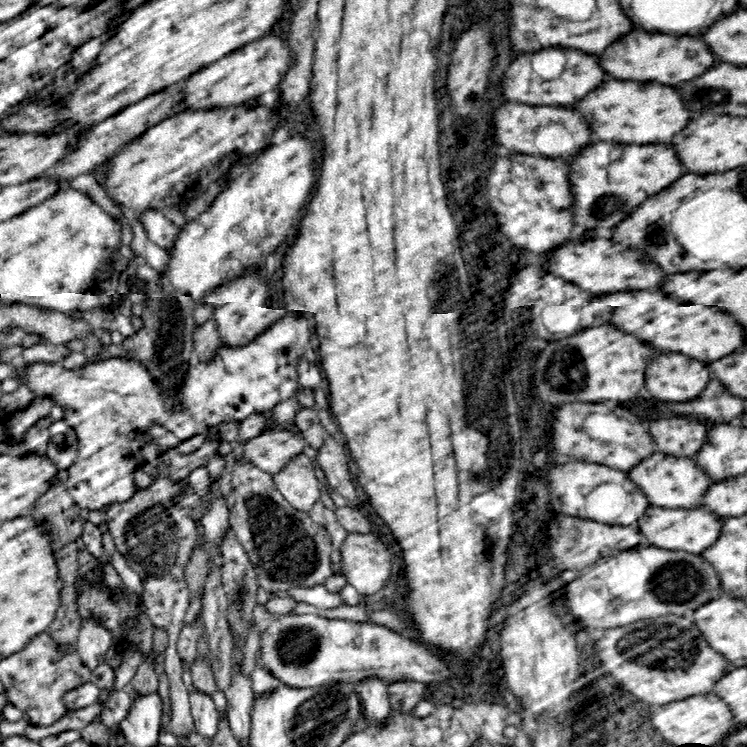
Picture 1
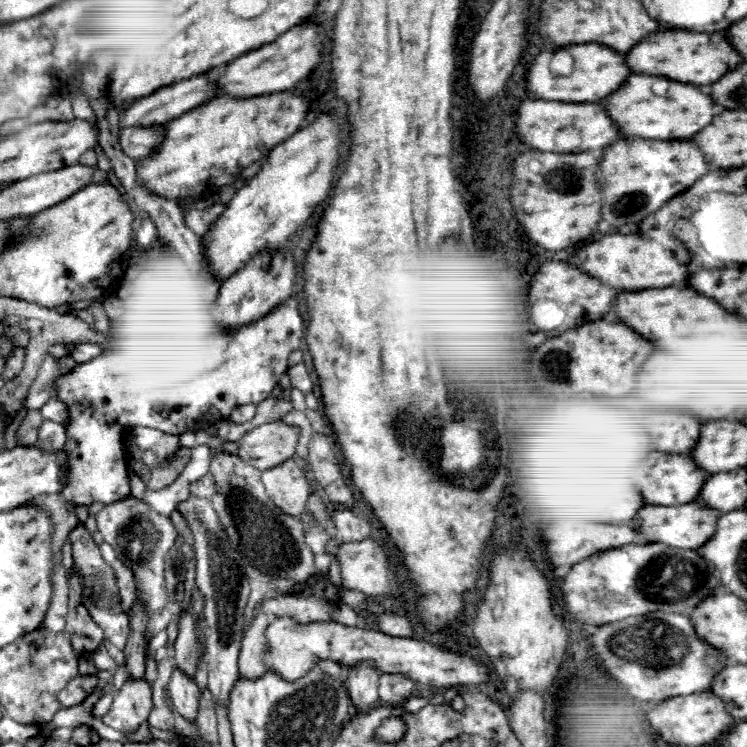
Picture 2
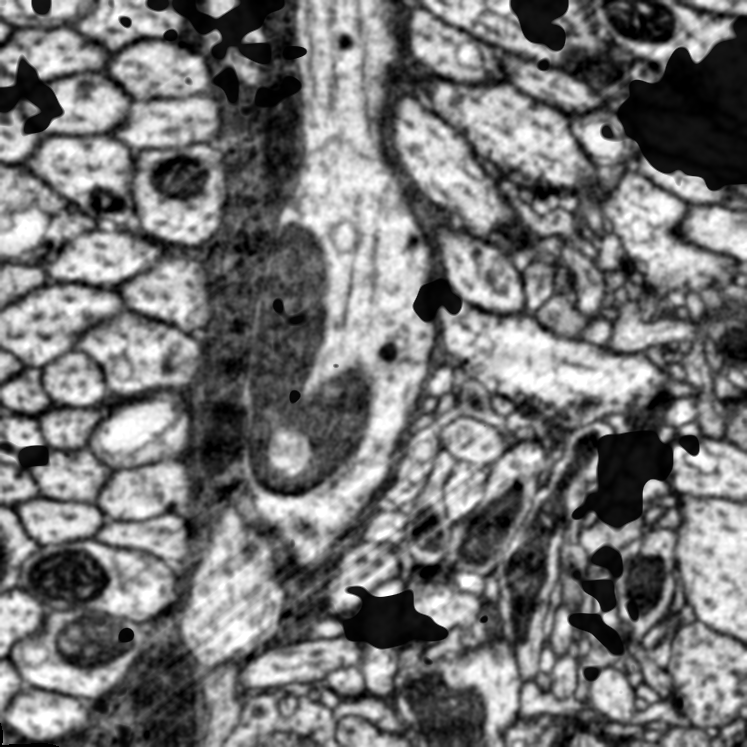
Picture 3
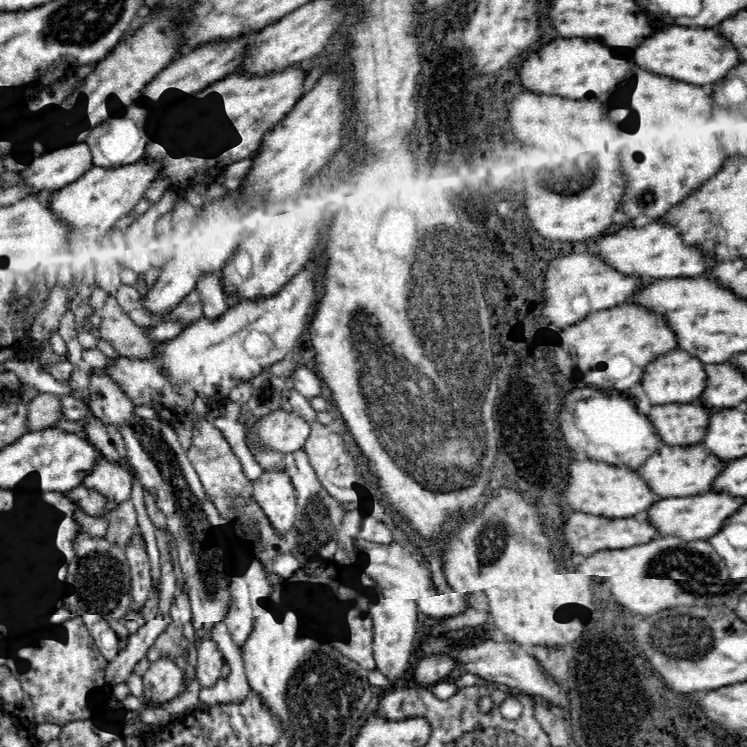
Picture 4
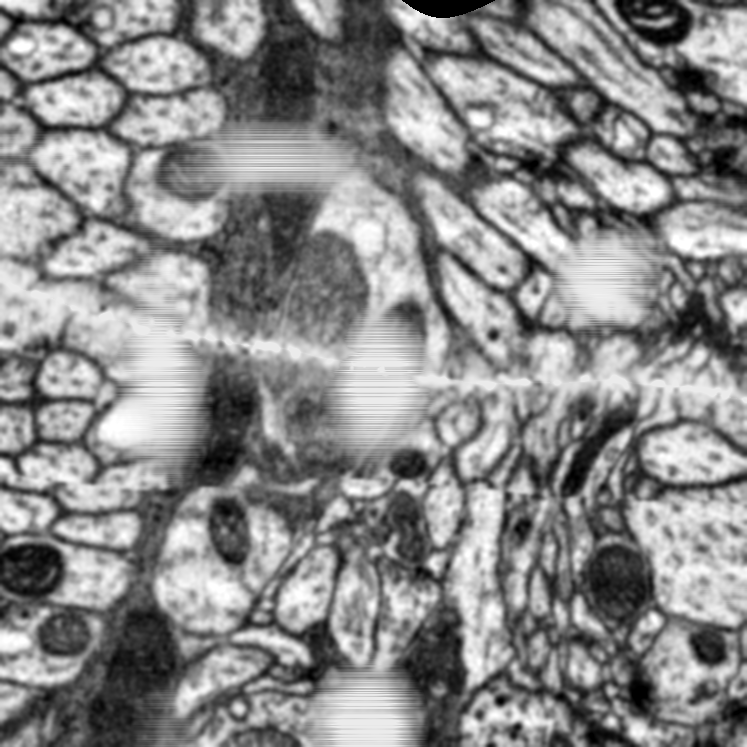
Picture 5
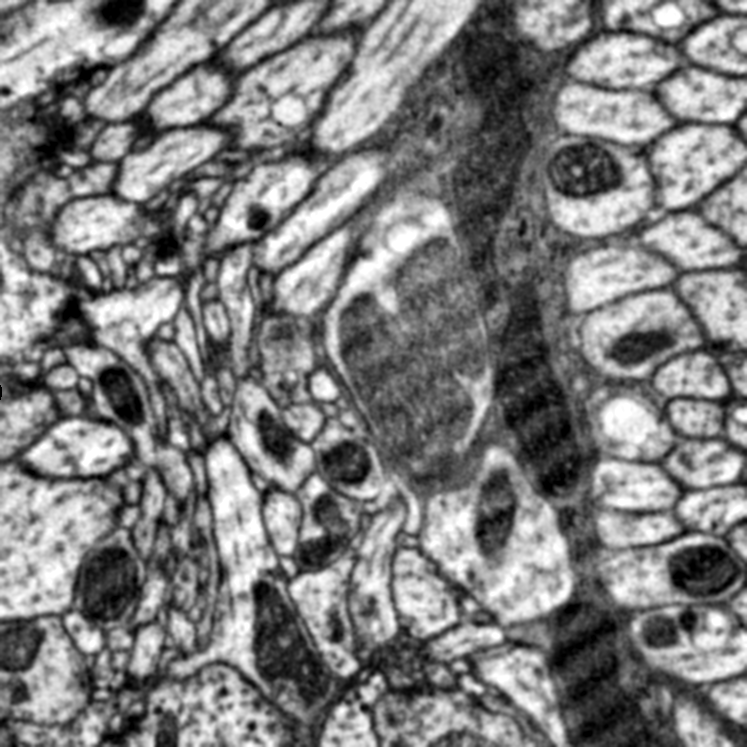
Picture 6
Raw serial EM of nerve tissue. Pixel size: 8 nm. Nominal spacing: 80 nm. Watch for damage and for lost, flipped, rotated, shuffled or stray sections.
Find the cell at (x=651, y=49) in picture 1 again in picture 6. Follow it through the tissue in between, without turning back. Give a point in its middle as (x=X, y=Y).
(x=710, y=47)

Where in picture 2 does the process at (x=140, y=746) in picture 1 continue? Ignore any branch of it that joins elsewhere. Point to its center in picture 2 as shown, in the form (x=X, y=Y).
(x=131, y=709)

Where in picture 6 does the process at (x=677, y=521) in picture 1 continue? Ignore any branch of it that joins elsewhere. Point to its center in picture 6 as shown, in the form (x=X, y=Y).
(x=713, y=512)

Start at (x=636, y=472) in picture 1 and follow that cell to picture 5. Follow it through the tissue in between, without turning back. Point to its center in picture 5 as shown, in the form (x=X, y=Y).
(x=52, y=466)

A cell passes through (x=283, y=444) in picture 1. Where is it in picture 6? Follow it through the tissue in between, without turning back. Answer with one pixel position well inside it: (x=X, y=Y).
(x=306, y=422)

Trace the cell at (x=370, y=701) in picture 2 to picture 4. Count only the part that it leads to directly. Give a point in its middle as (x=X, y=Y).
(x=393, y=610)

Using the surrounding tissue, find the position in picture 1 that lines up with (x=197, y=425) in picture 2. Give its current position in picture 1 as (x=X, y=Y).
(x=211, y=425)

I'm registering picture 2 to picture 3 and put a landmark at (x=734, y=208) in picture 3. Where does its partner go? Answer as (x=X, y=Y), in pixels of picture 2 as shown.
(x=12, y=208)

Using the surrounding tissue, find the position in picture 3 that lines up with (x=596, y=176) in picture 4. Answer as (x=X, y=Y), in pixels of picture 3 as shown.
(x=145, y=179)

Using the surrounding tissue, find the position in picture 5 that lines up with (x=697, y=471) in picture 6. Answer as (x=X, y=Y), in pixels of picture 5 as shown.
(x=56, y=470)

